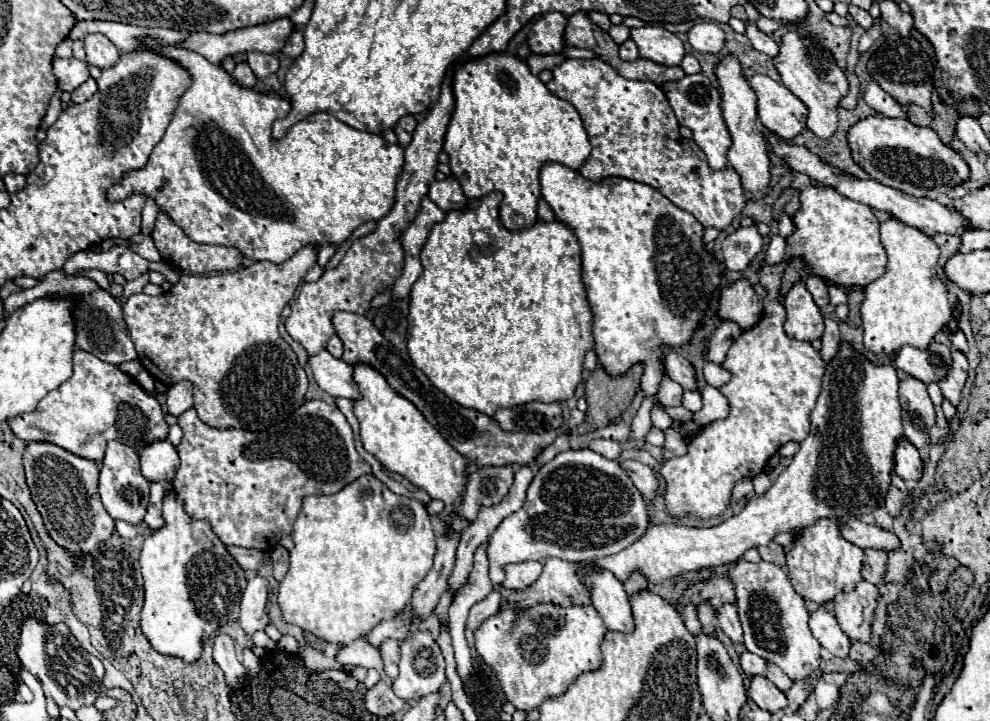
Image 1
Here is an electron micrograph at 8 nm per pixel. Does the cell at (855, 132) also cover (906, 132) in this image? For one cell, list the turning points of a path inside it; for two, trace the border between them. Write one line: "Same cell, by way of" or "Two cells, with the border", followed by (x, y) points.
Same cell, by way of (898, 138)

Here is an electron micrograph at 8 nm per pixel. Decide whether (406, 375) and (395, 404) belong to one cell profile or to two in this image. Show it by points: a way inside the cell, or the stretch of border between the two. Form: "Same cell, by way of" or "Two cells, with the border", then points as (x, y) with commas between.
Two cells, with the border (368, 365), (372, 365), (377, 371), (380, 371), (389, 382), (389, 385), (397, 393), (412, 401), (430, 423)

